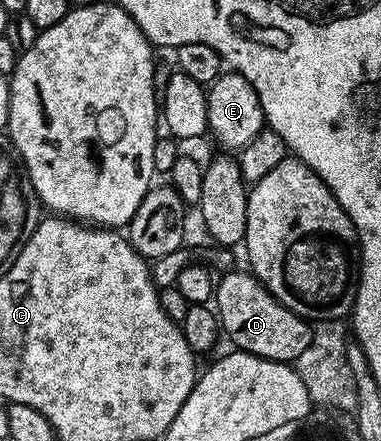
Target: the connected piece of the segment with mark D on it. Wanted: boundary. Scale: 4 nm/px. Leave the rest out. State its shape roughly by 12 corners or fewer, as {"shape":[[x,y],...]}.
{"shape":[[253,273],[217,280],[213,306],[240,351],[293,364],[311,324]]}

